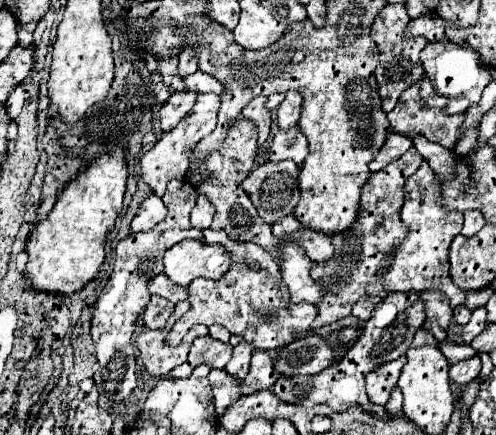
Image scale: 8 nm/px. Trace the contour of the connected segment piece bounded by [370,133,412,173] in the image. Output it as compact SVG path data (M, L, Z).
M390 133L386 143L382 145L382 149L378 151L378 155L370 161L370 171L380 171L382 167L386 167L388 163L392 163L394 159L398 159L408 147L412 147L412 141L404 135L396 135L396 133Z

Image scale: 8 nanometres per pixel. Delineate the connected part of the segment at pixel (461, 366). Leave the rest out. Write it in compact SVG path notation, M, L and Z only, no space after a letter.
M478 355L450 367L450 379L456 381L458 385L466 385L466 383L474 381L478 377L478 373L480 373L480 357Z

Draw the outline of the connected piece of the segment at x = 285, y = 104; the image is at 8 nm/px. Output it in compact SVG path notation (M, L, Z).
M288 91L286 99L278 107L278 127L280 129L290 129L298 125L300 119L300 109L302 109L302 95L298 91Z

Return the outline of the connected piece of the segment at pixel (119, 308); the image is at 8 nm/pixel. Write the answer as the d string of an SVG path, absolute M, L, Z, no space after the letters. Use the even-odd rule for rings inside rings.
M186 179L170 181L166 195L162 197L162 201L168 207L166 219L160 221L150 231L128 235L116 247L116 261L112 269L114 281L110 275L106 287L102 289L98 301L94 303L92 329L90 329L96 347L96 357L100 363L100 373L94 377L100 393L98 405L104 411L114 411L130 397L132 389L136 387L136 349L132 345L132 335L136 329L136 319L150 301L148 283L150 279L154 279L154 275L158 275L158 269L164 269L162 257L166 249L170 249L174 243L180 243L184 239L202 239L202 231L190 227L190 211L196 205L196 197L198 195L194 187L190 187Z

